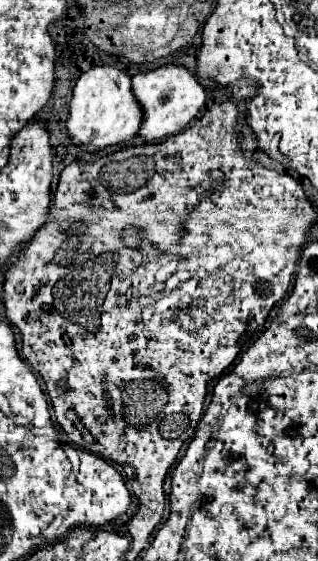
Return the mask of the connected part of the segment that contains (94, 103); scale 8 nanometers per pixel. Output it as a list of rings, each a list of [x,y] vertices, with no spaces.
[[[95,66],[89,72],[81,74],[73,88],[65,128],[73,146],[85,146],[87,154],[95,154],[109,146],[129,142],[137,134],[141,118],[143,112],[133,96],[131,78],[125,74],[125,70],[115,66]]]

